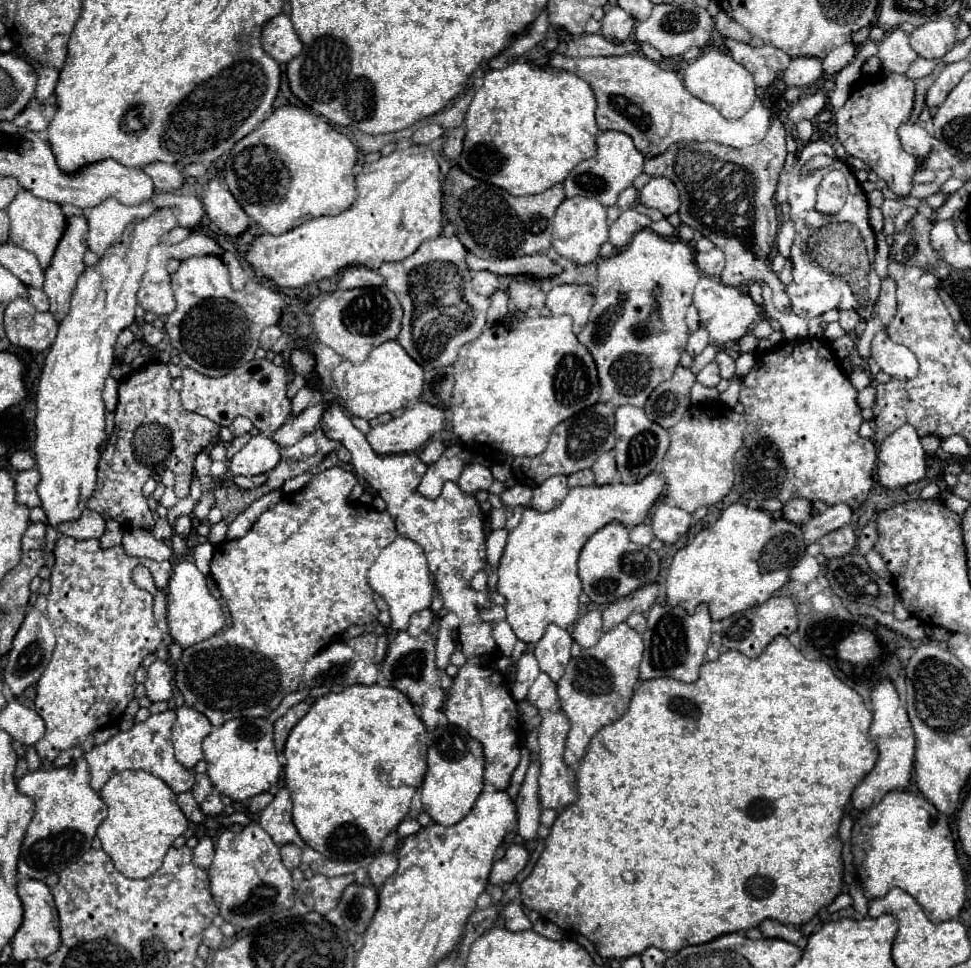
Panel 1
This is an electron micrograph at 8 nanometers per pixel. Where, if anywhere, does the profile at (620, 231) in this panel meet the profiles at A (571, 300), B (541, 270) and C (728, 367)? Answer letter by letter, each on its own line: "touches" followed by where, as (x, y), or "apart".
A: apart
B: apart
C: apart

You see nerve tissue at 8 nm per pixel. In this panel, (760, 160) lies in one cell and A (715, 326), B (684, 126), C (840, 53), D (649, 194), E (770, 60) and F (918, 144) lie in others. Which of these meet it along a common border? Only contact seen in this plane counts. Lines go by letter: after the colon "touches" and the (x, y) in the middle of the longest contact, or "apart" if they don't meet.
A: touches (729, 284)
B: touches (691, 141)
C: apart
D: touches (676, 188)
E: apart
F: apart

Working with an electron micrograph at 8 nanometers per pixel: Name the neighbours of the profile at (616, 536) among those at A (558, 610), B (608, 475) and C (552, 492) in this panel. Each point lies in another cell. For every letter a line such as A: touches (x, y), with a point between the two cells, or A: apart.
A: touches (587, 540)
B: apart
C: apart

